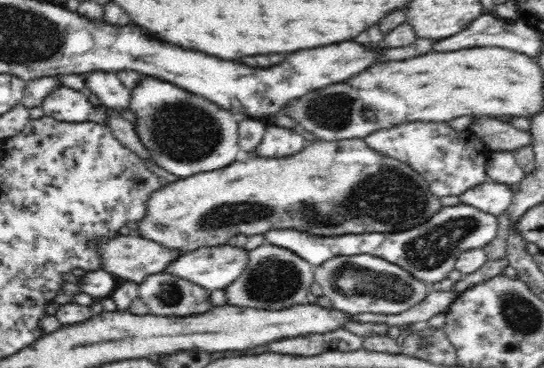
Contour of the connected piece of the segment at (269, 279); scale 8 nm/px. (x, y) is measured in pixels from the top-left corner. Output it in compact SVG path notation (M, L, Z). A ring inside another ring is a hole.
M265 243L249 252L244 272L224 292L230 305L279 311L307 302L309 287L315 281L314 268L293 251Z

